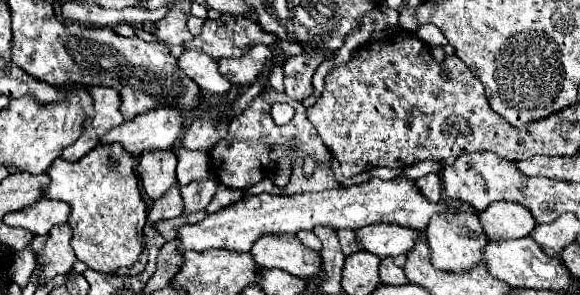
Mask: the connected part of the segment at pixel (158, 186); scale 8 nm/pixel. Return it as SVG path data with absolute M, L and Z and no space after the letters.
M149 150L139 160L139 176L143 188L151 200L159 200L165 192L177 184L175 176L177 156L169 150Z

